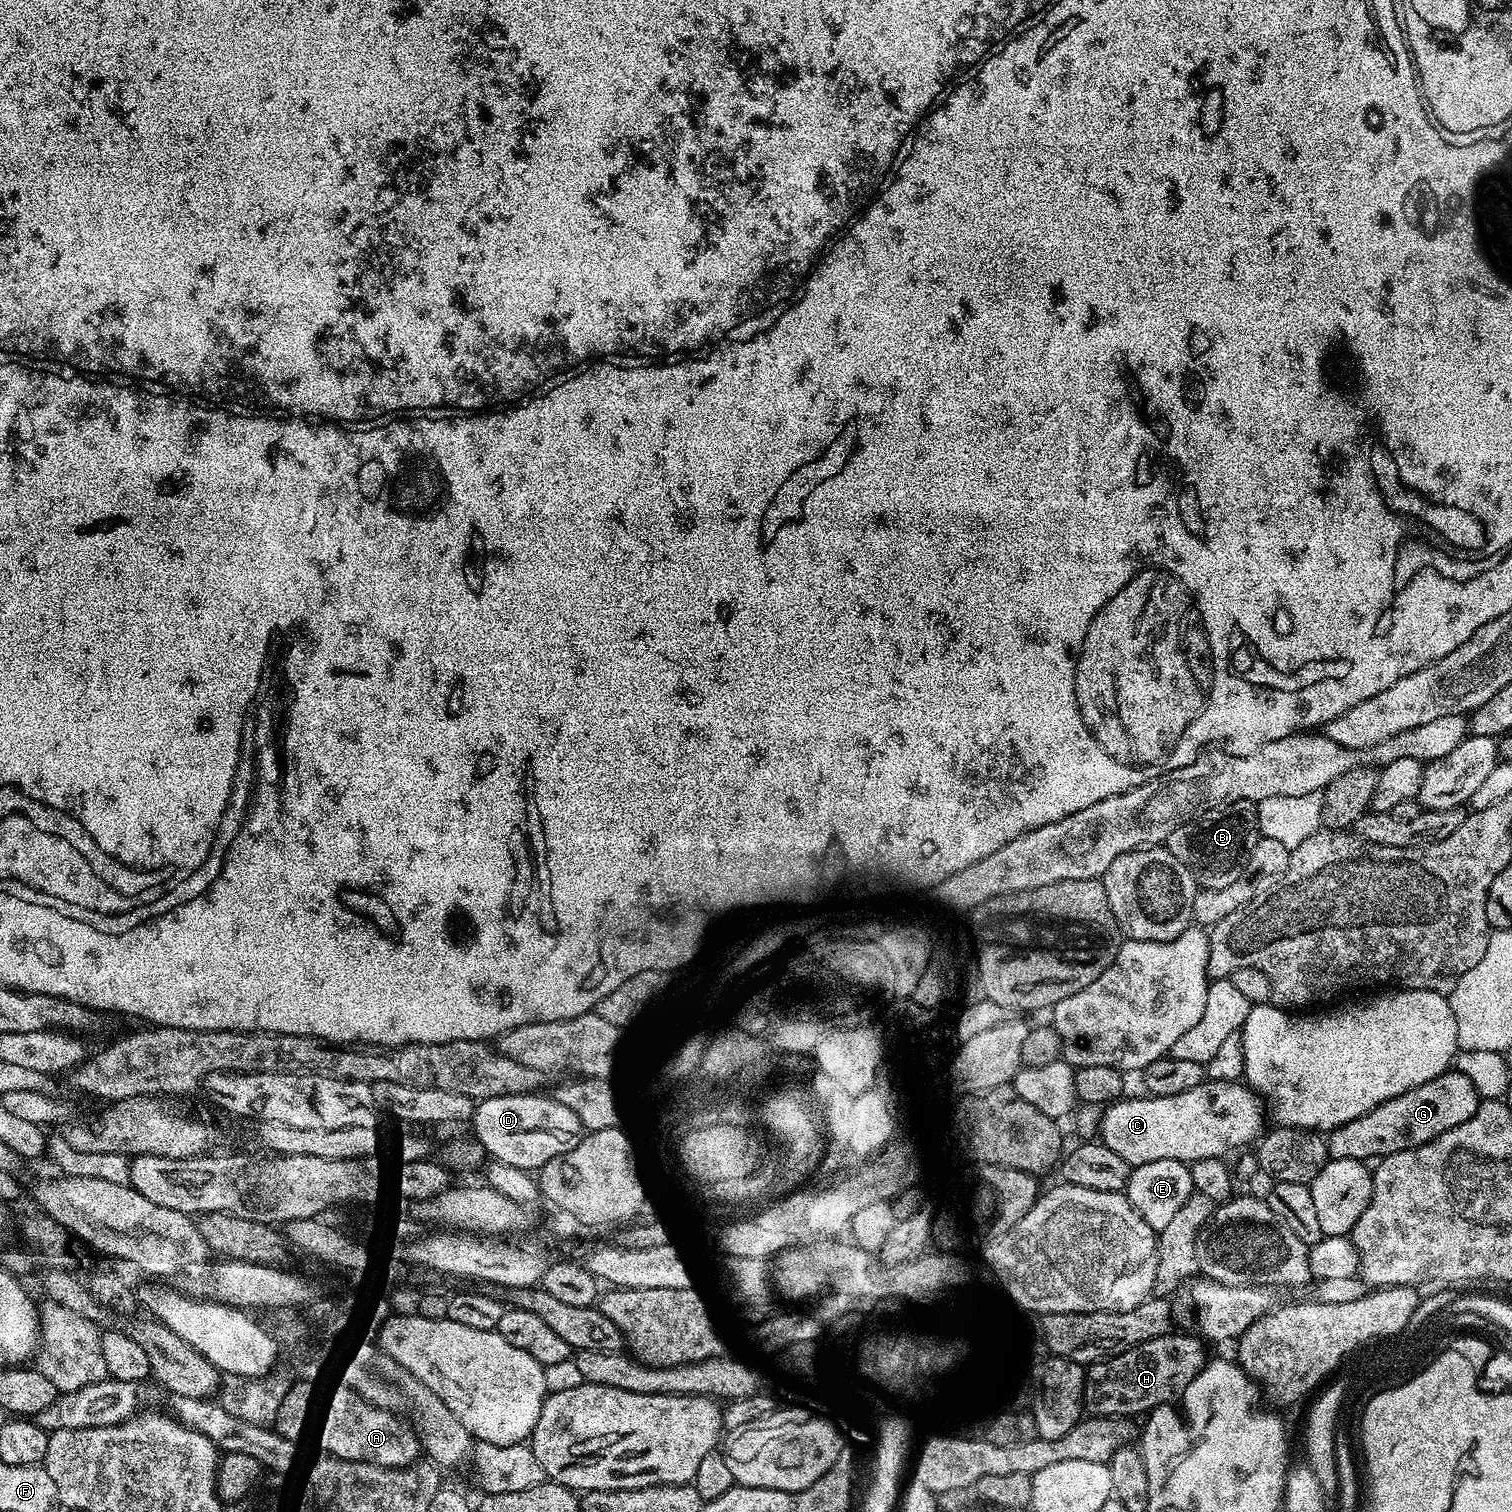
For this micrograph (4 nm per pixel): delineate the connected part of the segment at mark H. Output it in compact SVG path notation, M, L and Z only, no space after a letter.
M1171 1332L1113 1357L1105 1365L1106 1374L1100 1382L1099 1413L1106 1418L1136 1418L1138 1414L1142 1416L1164 1404L1175 1403L1208 1360L1205 1343L1194 1336Z

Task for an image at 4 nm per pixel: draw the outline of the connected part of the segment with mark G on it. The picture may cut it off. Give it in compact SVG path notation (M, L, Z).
M1449 1070L1438 1078L1406 1090L1406 1094L1390 1098L1374 1106L1374 1110L1331 1129L1326 1136L1329 1157L1333 1160L1372 1162L1407 1148L1417 1148L1438 1138L1446 1130L1466 1122L1466 1118L1470 1118L1478 1110L1481 1099L1474 1088L1474 1082L1466 1074Z

